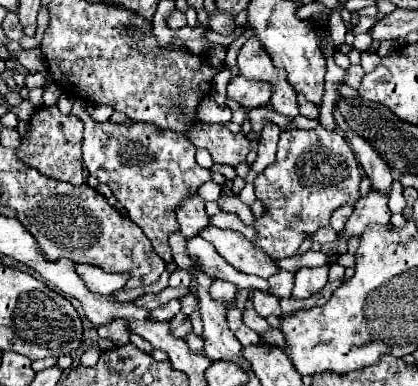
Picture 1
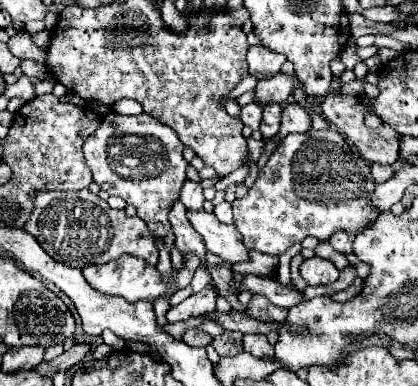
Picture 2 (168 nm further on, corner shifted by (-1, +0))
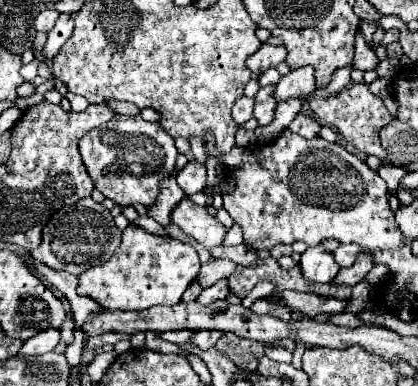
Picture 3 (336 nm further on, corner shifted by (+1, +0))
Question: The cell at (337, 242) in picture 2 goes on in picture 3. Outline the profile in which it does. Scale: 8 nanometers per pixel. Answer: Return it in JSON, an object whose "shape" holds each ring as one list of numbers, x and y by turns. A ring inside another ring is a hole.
{"shape":[[339,244,339,248,333,252,333,258,341,268,347,268,355,262,355,256,359,252,361,252,361,248,357,244]]}

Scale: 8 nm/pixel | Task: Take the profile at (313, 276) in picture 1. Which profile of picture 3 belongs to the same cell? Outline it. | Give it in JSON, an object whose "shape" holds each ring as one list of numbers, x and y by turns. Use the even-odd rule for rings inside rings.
{"shape":[[321,246,307,248,301,254,299,266,307,282,319,282,319,284,333,282,335,274,339,272,339,264,333,260,333,254,325,252]]}

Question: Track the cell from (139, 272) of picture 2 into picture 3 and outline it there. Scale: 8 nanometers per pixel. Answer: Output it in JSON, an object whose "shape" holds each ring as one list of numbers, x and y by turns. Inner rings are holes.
{"shape":[[129,224,123,230,117,252,107,262,93,266,79,276,79,294,91,296,107,310,145,310,157,304,173,306,195,280,199,266,199,256,193,246,175,238,149,234,147,230]]}

